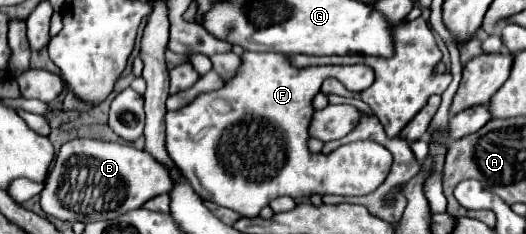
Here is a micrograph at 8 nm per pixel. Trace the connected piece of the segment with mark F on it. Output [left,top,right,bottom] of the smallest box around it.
[166,52,392,218]

